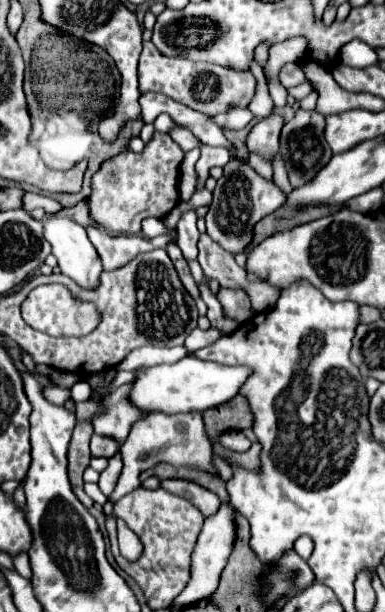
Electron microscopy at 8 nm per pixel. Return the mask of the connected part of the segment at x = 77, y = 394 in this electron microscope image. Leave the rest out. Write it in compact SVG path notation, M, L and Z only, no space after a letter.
M77 382L73 388L71 388L71 398L75 400L75 402L83 402L83 400L89 400L89 394L91 394L91 390L87 390L87 382Z

